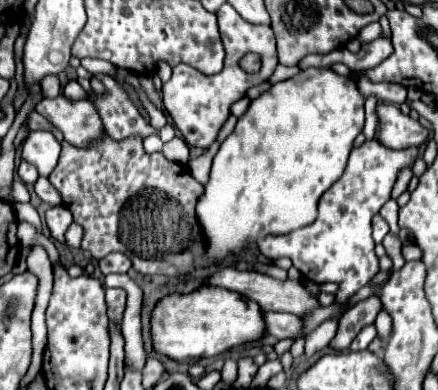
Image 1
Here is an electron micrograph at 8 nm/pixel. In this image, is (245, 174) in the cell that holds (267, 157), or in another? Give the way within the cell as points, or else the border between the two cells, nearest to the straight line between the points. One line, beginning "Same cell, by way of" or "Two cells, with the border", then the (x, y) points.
Same cell, by way of (257, 172)

